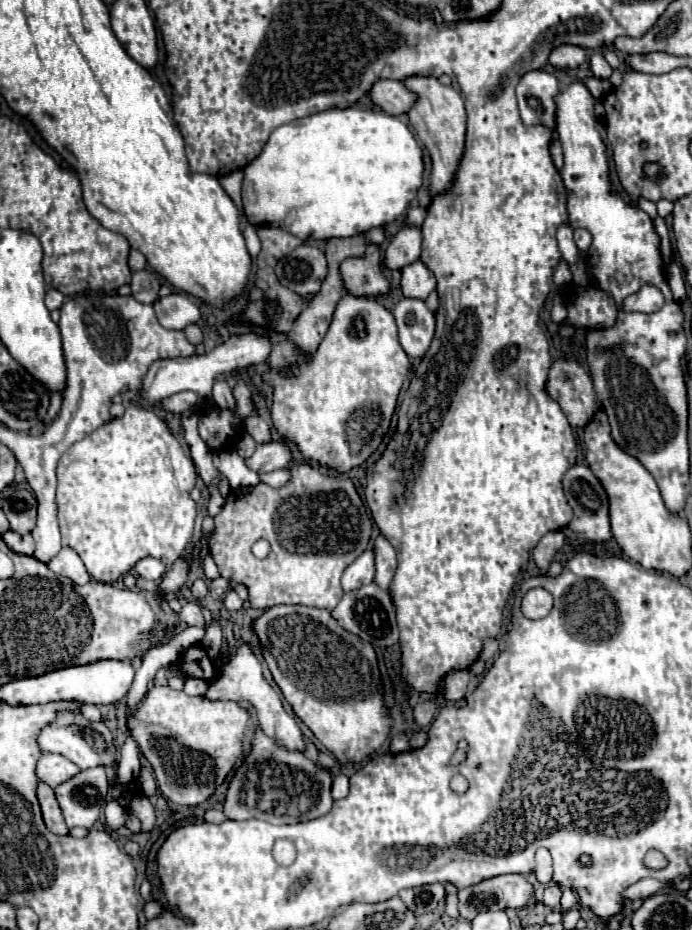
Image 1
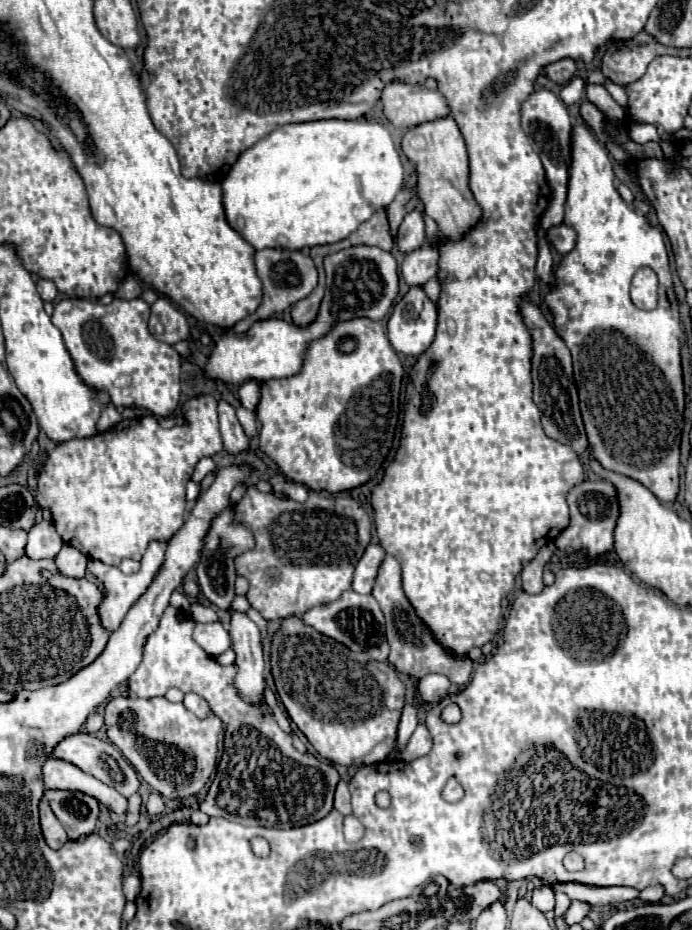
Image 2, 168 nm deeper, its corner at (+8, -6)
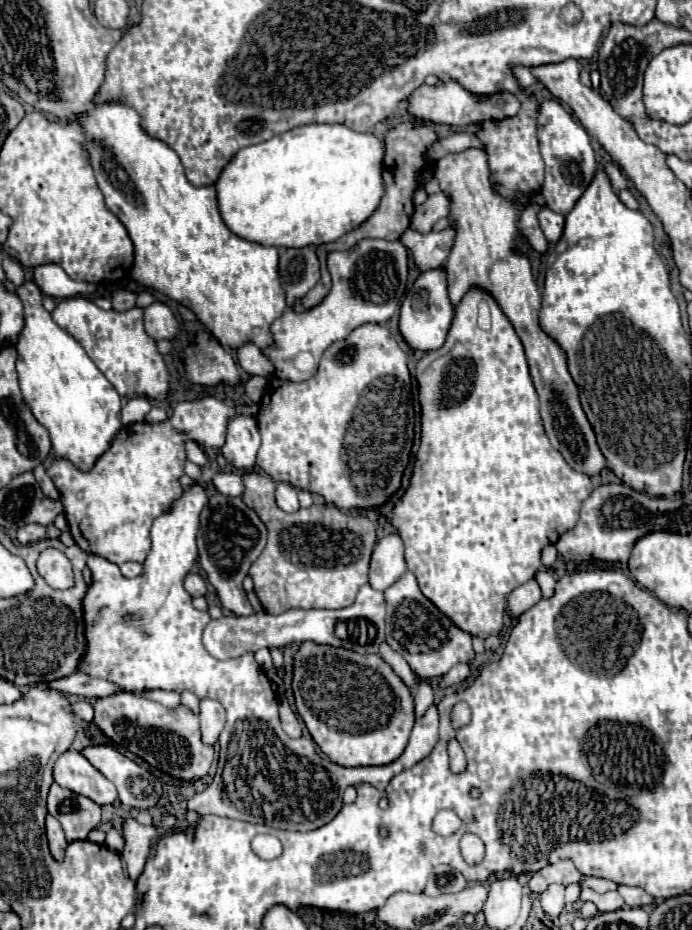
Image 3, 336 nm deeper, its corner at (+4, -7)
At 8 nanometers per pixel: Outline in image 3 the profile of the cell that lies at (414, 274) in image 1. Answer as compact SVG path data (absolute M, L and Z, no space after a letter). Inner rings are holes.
M407 228L405 234L401 236L401 242L411 252L417 270L427 272L427 270L443 268L449 250L453 246L453 238L455 232L451 228L443 232L429 232L429 234L419 234Z

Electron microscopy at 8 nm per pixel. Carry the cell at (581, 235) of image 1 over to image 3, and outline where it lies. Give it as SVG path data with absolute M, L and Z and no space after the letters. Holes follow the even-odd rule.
M543 208L539 212L539 224L543 234L547 236L549 242L559 242L561 240L561 230L565 228L565 218L549 208Z

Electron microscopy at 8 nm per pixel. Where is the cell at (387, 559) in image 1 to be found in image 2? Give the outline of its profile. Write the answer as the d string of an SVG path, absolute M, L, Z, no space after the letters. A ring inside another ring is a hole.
M391 555L385 557L385 561L379 569L379 575L377 575L377 581L373 587L373 597L377 599L377 603L381 605L381 611L385 615L387 641L391 647L389 663L397 671L411 675L411 677L417 677L417 679L421 679L427 673L441 673L441 675L447 675L451 679L451 683L455 683L455 685L465 685L469 681L469 675L473 671L473 661L467 655L459 657L459 655L451 653L449 649L445 649L435 639L431 629L417 617L415 609L411 607L411 603L401 587L401 565Z

